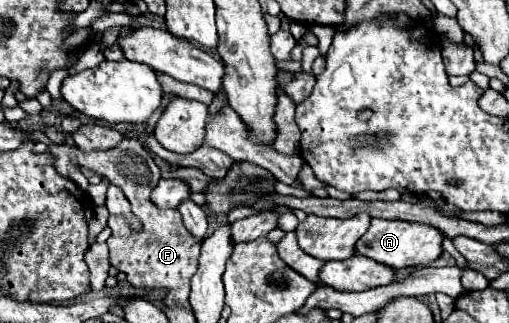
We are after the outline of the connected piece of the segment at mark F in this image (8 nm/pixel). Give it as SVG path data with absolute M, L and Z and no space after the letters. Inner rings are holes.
M124 135L124 139L108 151L92 151L86 153L78 147L70 147L66 143L62 145L50 145L46 149L54 157L54 167L62 177L74 179L74 182L83 190L89 185L87 178L81 173L80 167L86 167L100 177L106 177L110 183L122 189L126 199L130 201L132 213L140 219L142 231L132 233L128 227L128 221L124 217L110 215L108 227L112 229L110 239L106 241L110 251L110 265L118 271L126 273L126 281L140 289L158 289L168 287L166 301L160 301L158 305L168 307L190 307L188 295L190 295L190 279L198 269L198 257L200 257L200 243L194 239L194 235L182 225L182 217L176 209L158 209L150 201L150 191L160 181L160 167L154 163L154 155L134 137Z

